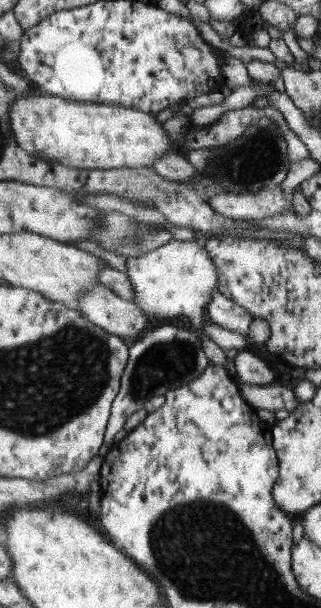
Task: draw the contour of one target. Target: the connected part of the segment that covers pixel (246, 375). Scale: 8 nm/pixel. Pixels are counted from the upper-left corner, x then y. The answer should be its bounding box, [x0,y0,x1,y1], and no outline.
[233,351,274,385]

